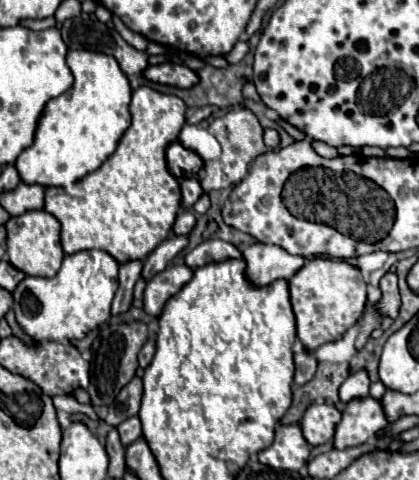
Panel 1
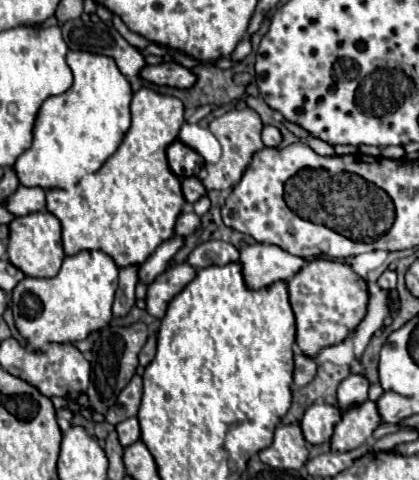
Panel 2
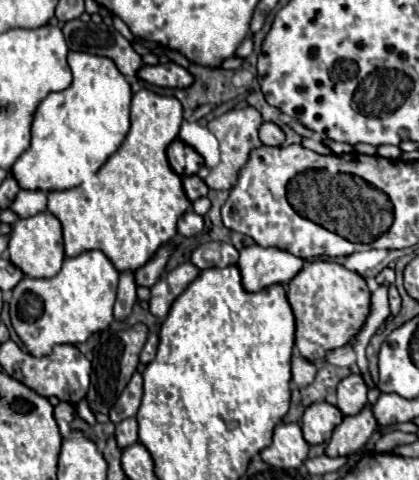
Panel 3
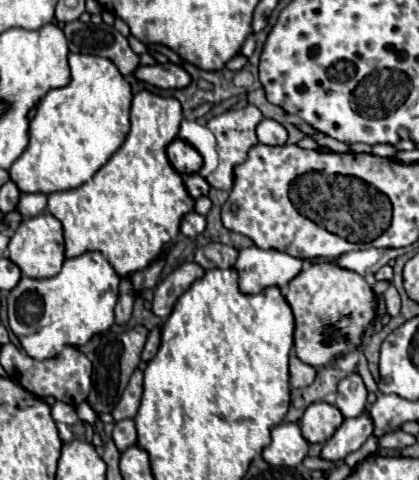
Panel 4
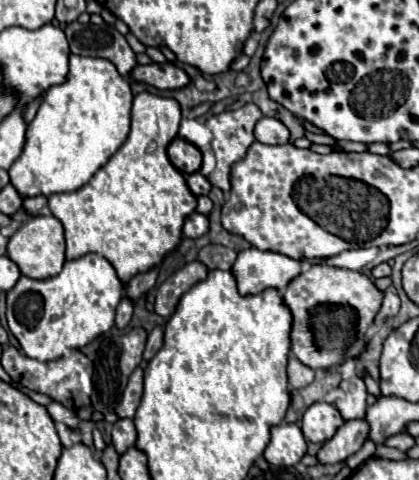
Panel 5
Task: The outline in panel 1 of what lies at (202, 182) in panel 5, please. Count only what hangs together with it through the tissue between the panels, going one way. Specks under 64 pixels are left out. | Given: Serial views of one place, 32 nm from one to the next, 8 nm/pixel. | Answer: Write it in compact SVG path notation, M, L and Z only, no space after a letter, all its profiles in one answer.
M188 178L180 182L180 192L182 192L182 208L192 208L204 190L200 188L198 180Z

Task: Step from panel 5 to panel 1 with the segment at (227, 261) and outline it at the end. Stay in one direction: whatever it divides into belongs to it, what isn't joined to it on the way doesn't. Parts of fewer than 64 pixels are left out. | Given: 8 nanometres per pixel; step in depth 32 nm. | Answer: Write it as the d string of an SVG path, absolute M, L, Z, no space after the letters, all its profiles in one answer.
M206 240L202 244L198 244L194 250L190 250L184 256L184 264L192 270L200 268L200 264L210 264L212 260L224 260L224 256L242 256L240 250L224 240Z

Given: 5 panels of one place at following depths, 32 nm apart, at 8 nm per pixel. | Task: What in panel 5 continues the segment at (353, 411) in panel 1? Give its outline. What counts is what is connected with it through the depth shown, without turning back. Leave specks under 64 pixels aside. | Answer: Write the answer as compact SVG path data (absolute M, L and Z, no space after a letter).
M358 418L358 420L346 420L336 434L324 442L324 446L318 452L318 460L322 464L338 464L344 462L350 454L358 452L360 446L366 442L370 432L370 426L366 422L366 418Z

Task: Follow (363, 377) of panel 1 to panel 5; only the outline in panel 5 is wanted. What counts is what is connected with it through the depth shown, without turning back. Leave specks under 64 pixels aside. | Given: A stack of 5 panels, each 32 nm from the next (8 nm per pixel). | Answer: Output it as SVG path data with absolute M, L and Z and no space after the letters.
M352 376L350 380L342 380L340 388L344 396L336 400L336 408L340 410L344 420L354 420L366 414L366 386L362 378Z

